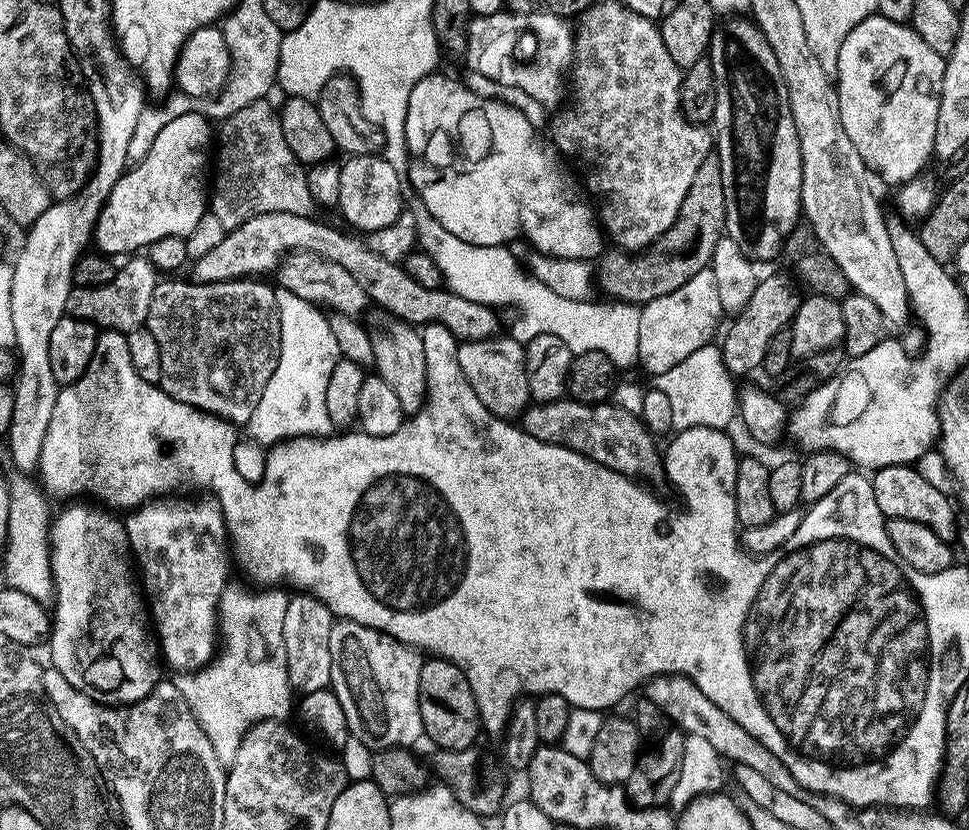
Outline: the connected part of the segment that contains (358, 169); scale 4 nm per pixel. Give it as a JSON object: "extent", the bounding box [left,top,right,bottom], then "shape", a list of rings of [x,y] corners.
{"extent":[338,153,404,234],"shape":[[[379,153],[348,156],[345,161],[340,164],[338,212],[341,212],[350,225],[362,230],[361,233],[364,234],[392,225],[404,211],[402,205],[404,182],[401,173]]]}

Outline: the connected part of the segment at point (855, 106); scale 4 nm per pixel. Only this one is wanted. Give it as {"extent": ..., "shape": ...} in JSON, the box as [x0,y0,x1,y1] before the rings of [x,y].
{"extent":[834,14,945,186],"shape":[[[879,14],[866,17],[862,22],[858,22],[858,26],[854,26],[854,30],[850,30],[850,34],[846,34],[846,42],[842,42],[842,46],[838,50],[838,70],[834,77],[838,114],[842,118],[842,130],[846,130],[846,138],[850,138],[850,142],[854,142],[854,150],[858,150],[858,154],[862,154],[862,162],[868,167],[869,173],[873,177],[881,176],[886,183],[892,184],[891,186],[899,186],[914,179],[915,176],[921,175],[927,169],[924,167],[927,166],[928,159],[931,161],[934,156],[934,134],[938,130],[938,106],[944,77],[944,61],[945,57],[930,50],[930,46],[926,46],[926,42],[922,42],[920,35],[907,23],[899,24]]]}

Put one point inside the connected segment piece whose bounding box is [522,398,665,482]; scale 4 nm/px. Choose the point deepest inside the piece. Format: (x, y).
(614, 437)

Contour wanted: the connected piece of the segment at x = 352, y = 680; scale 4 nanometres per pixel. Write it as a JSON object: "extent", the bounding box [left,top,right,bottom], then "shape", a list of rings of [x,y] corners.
{"extent":[330,619,424,748],"shape":[[[337,619],[330,630],[330,689],[341,703],[348,730],[367,748],[408,748],[424,736],[422,714],[418,706],[418,682],[424,665],[421,653],[377,628],[362,626],[353,620]]]}

